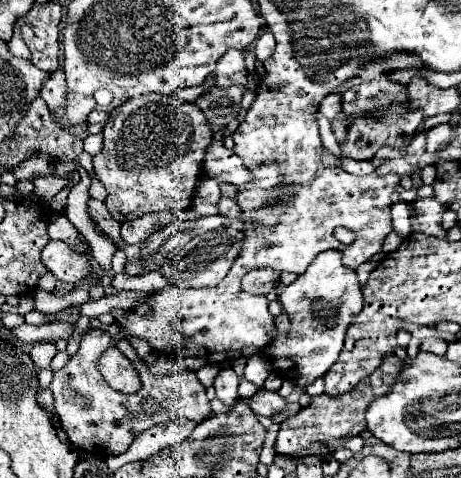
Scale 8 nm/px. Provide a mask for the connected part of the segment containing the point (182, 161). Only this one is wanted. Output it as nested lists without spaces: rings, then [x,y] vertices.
[[[147,93],[127,99],[119,105],[103,127],[103,149],[93,157],[93,167],[99,181],[107,189],[105,205],[119,223],[137,219],[151,211],[181,211],[191,205],[195,179],[201,175],[205,149],[209,147],[213,131],[195,103],[183,103],[175,95]]]

